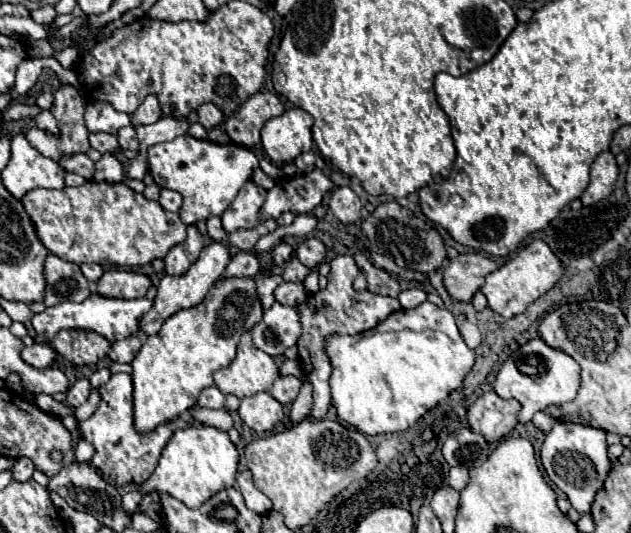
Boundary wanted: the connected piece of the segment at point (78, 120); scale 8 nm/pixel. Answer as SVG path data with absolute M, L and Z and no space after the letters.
M69 84L61 86L55 94L53 106L53 114L63 128L61 136L53 138L39 128L31 128L25 136L43 156L51 156L51 160L55 162L59 162L63 156L85 154L91 148L91 144L89 144L89 130L85 128L83 122L83 112L85 100L81 92Z

